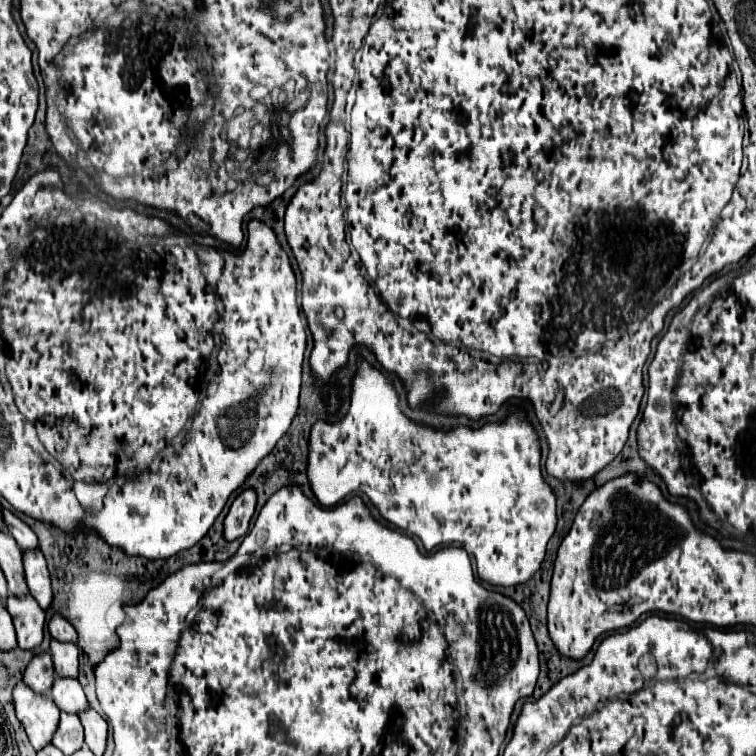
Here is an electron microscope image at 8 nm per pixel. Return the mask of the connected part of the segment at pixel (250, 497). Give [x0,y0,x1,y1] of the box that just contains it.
[224,488,256,540]

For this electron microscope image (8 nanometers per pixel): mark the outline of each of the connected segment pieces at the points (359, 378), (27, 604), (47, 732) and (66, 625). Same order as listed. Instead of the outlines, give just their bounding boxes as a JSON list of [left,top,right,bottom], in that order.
[[308,362,556,586],[6,594,44,648],[12,682,58,750],[48,614,76,642]]

